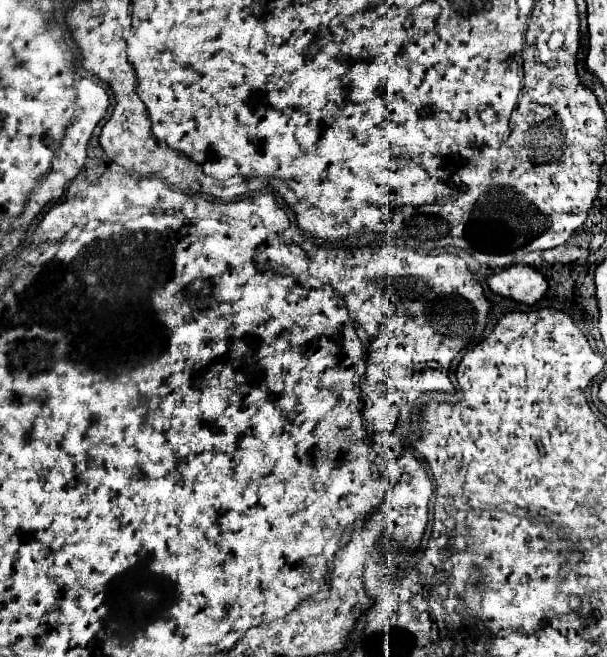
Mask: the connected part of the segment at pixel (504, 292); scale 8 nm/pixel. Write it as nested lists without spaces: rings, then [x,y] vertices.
[[[513,264],[499,274],[491,274],[487,284],[495,294],[523,304],[535,304],[547,292],[545,276],[527,264]]]

